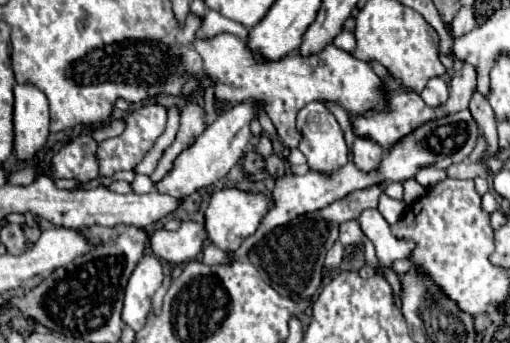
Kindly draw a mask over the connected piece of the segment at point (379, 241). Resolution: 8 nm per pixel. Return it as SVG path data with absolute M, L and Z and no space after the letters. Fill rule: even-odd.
M376 208L364 210L358 216L358 224L360 224L362 232L366 234L366 238L374 244L376 254L378 254L378 260L384 266L390 268L394 260L400 260L400 258L408 258L410 256L410 252L414 248L414 242L410 242L410 240L398 240L390 232L388 222L382 218L382 214Z

